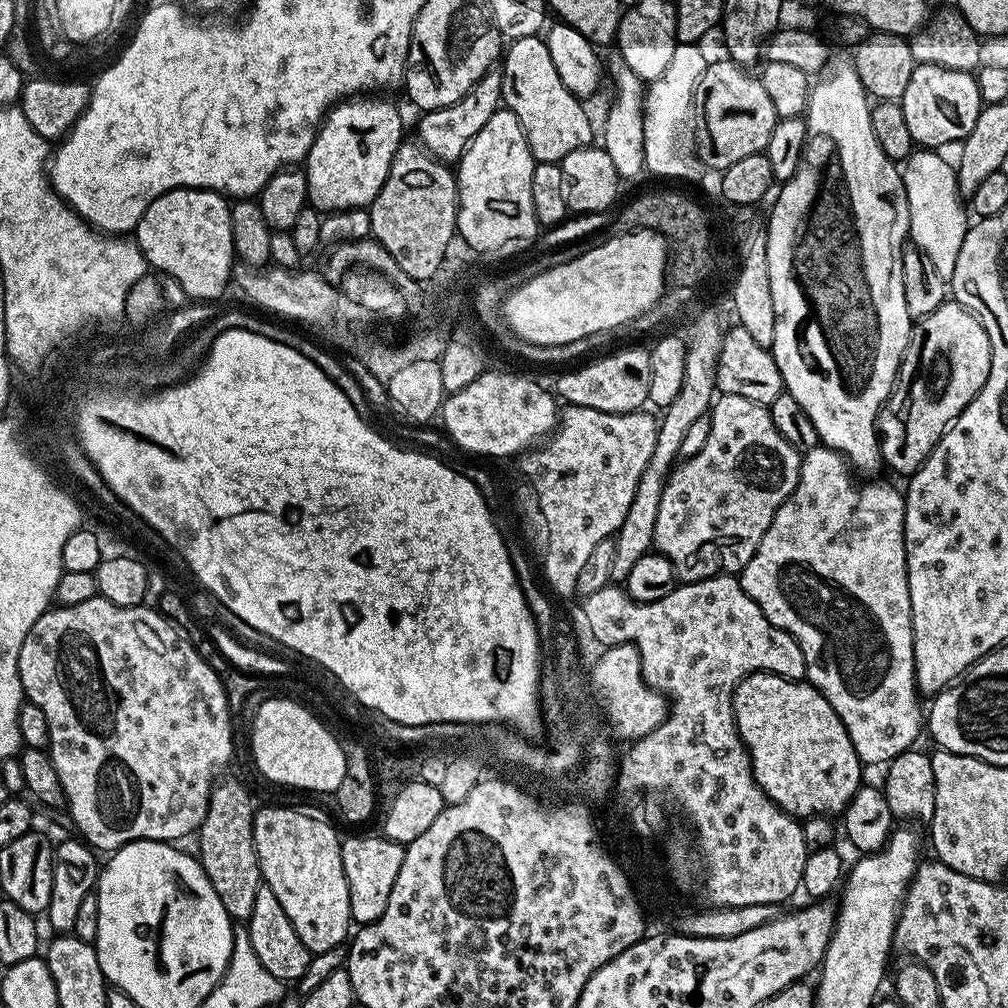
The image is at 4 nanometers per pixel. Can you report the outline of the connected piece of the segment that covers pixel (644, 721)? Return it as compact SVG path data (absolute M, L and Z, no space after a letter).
M613 644L605 647L590 672L590 688L600 699L600 708L612 727L613 737L621 736L627 742L641 740L668 717L669 701L644 680L640 655L634 644Z

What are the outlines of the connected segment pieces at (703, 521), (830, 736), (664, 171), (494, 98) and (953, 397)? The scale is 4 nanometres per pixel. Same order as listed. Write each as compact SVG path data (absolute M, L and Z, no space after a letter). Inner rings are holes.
M720 394L715 397L711 418L712 429L706 446L698 454L681 459L669 473L654 523L655 551L672 563L680 582L743 572L750 558L754 558L774 514L794 490L800 473L801 453L778 434L772 413L765 405L750 398L738 398L738 394Z
M753 672L751 676L744 677L737 686L736 692L732 695L732 713L736 719L736 732L740 735L740 741L746 746L748 756L752 760L752 777L756 780L757 786L773 800L778 807L790 815L803 818L805 816L830 816L839 817L847 808L848 804L854 798L854 794L862 786L860 780L860 771L862 765L858 754L854 750L854 746L850 742L850 734L846 734L846 726L842 726L842 722L838 718L838 714L830 706L830 702L821 692L813 688L807 682L801 682L796 678L789 678L783 674L775 672Z
M677 43L670 65L664 74L651 81L645 91L644 108L644 150L645 169L658 176L670 178L696 179L704 166L699 157L689 150L689 120L694 110L694 95L698 81L705 72L708 58L705 58L700 46L695 44ZM688 120L688 124L687 124ZM688 144L688 150L686 148Z
M489 70L457 104L425 112L419 117L420 125L416 128L417 134L420 135L419 143L443 164L455 165L478 134L478 130L482 130L482 126L486 126L486 122L490 122L490 118L494 118L494 114L501 111L501 108L502 78L499 71Z
M945 302L942 306L938 306L938 310L934 310L934 314L926 314L926 318L915 321L912 325L912 337L904 351L904 357L900 363L900 372L896 375L896 385L892 387L892 397L890 403L883 409L880 417L876 419L876 430L880 438L880 459L885 465L888 464L903 478L911 478L918 469L926 462L926 458L934 450L934 446L944 437L944 431L950 427L952 423L962 414L962 410L966 410L966 406L977 394L982 390L982 386L986 382L986 378L990 374L990 362L992 361L992 347L990 346L990 338L986 334L986 330L982 326L980 319L973 312L968 312L955 302Z

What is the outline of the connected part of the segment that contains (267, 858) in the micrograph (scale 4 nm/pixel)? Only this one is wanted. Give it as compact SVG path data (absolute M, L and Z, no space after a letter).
M264 808L261 812L259 809L252 821L254 850L258 854L263 883L274 890L278 902L282 902L282 910L286 910L286 918L290 918L294 934L302 938L302 946L317 954L343 945L349 939L348 924L351 925L353 919L350 914L350 890L342 870L341 837L336 837L335 830L326 821L315 820L296 808Z

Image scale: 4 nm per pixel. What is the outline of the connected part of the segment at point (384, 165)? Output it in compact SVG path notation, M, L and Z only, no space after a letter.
M348 98L335 105L310 146L308 204L321 214L368 208L386 182L390 162L405 139L404 120L390 101L372 99L376 98Z

